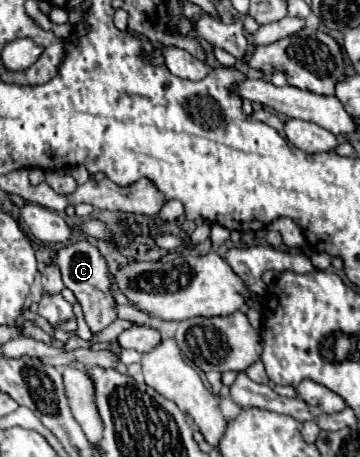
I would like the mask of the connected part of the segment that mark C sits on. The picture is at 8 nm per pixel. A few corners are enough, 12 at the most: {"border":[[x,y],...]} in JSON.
{"border":[[87,241],[57,251],[89,329],[117,319],[107,263]]}

